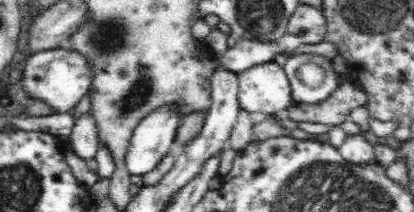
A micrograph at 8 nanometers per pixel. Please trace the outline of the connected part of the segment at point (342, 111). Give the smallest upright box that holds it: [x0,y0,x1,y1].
[288,79,368,127]

